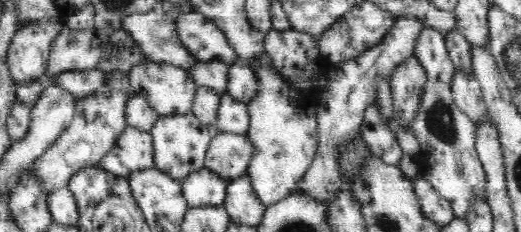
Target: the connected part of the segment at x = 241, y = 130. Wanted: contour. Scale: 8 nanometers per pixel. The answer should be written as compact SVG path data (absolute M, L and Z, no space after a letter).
M229 94L221 97L219 120L217 120L217 128L214 129L214 133L228 132L247 135L249 126L251 126L251 115L247 105Z

